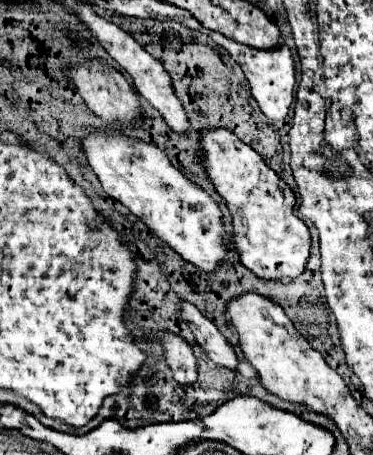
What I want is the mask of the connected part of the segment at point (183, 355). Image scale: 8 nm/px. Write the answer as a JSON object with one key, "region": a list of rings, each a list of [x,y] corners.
{"region":[[[165,334],[163,348],[165,348],[165,360],[173,372],[173,378],[179,384],[193,384],[197,380],[197,358],[191,346],[185,342],[185,338],[175,334]]]}

